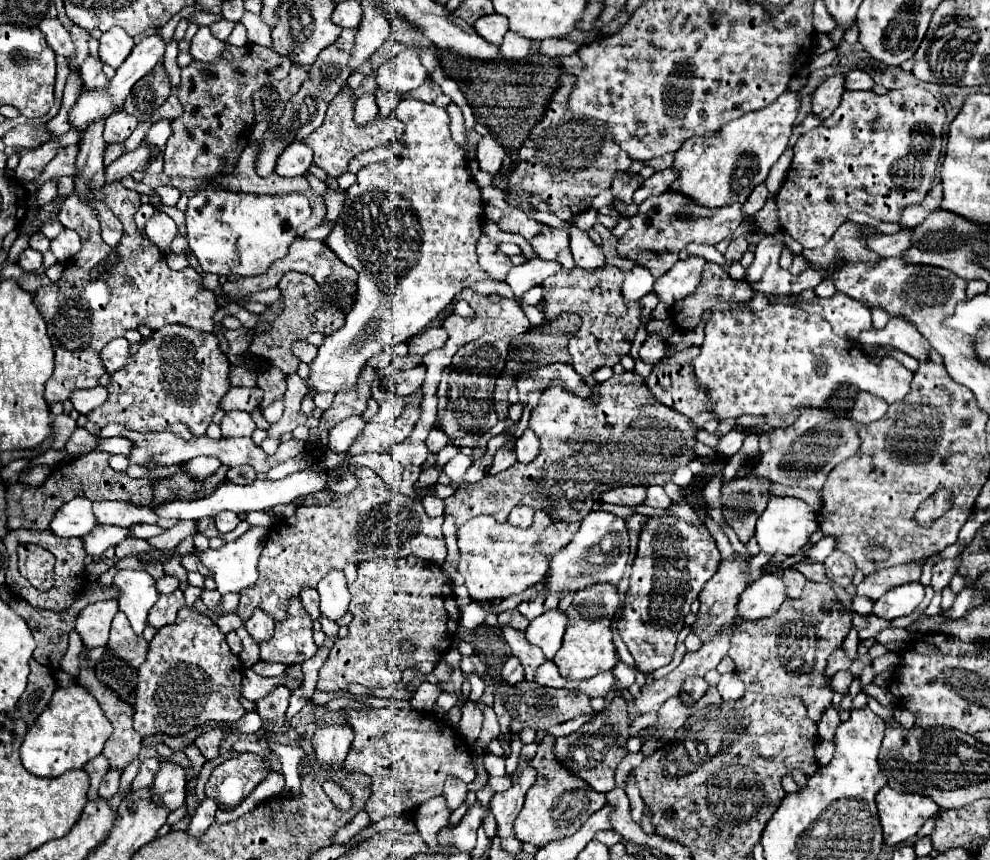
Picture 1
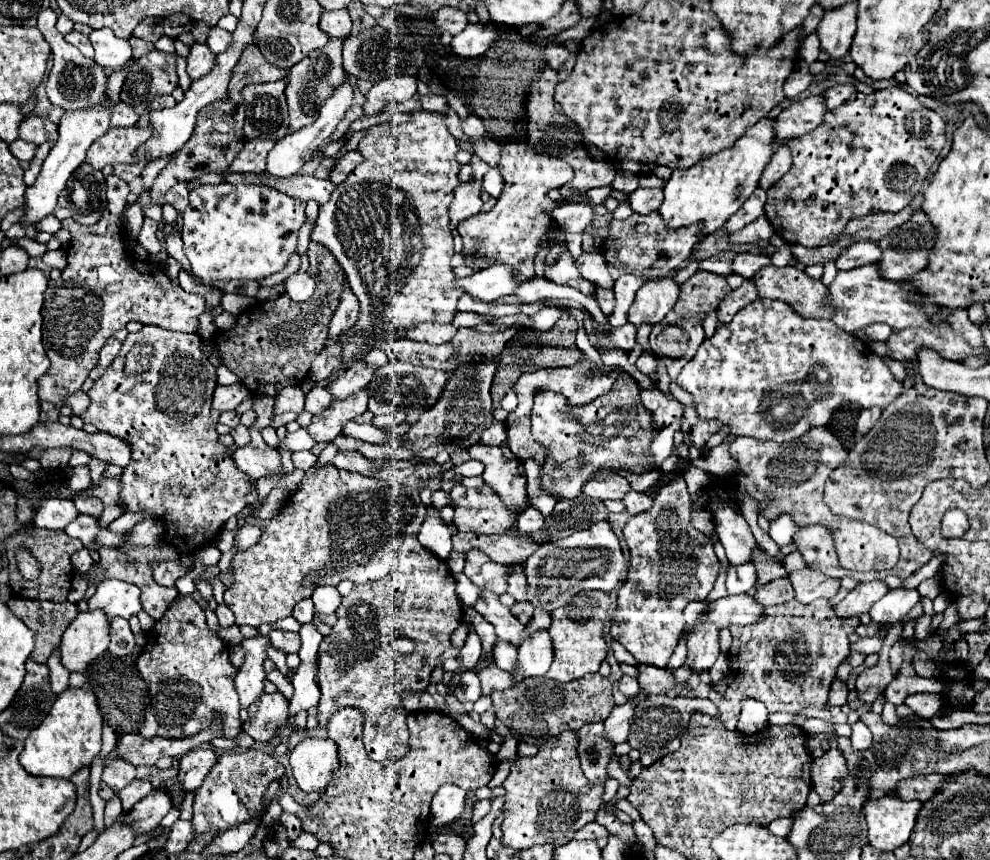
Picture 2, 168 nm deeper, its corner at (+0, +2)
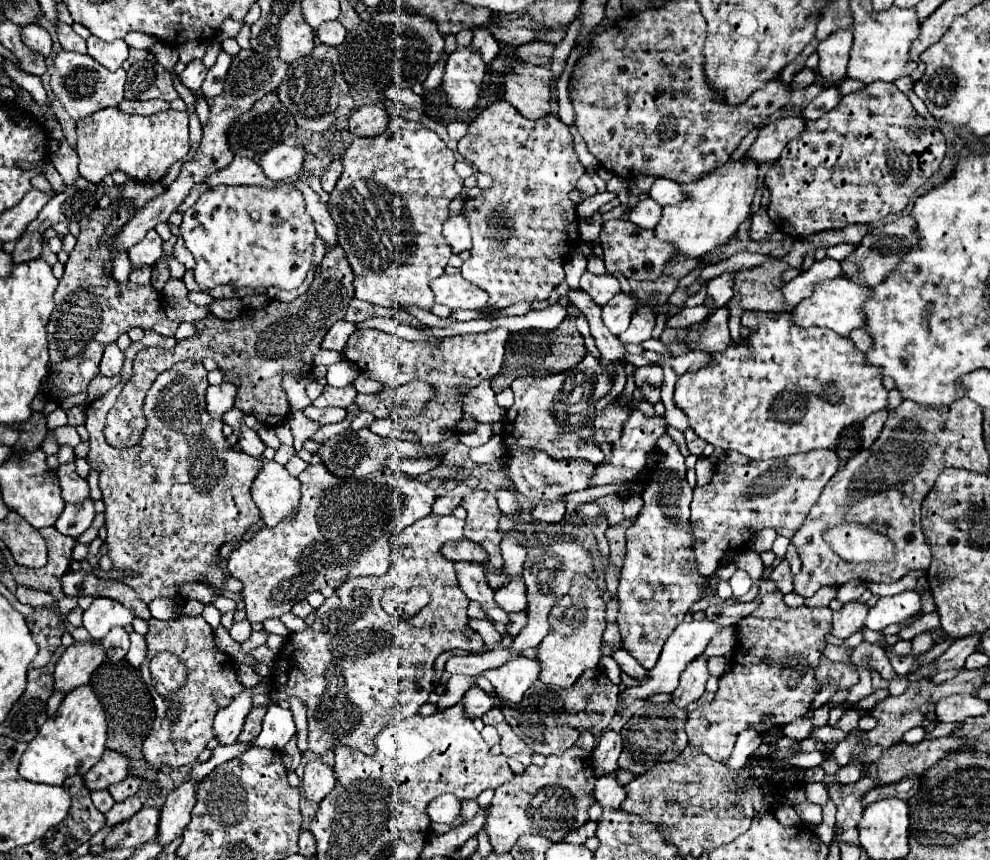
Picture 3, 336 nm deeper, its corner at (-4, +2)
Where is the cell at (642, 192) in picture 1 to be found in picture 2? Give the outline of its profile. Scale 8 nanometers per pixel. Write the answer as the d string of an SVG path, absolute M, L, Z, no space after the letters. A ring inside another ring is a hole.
M638 188L630 194L630 208L638 214L658 210L662 204L662 188Z

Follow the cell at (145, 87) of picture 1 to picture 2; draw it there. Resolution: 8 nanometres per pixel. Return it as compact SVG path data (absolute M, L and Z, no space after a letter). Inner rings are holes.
M150 50L146 56L140 56L138 68L130 72L130 78L126 78L120 98L140 116L156 96L172 94L176 86L178 74L174 54Z

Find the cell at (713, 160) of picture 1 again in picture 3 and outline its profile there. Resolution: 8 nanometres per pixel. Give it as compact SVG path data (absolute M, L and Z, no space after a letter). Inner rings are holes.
M740 158L738 162L728 162L726 166L716 168L710 176L698 180L698 184L682 184L690 198L676 206L662 208L662 218L654 228L654 234L672 244L676 254L686 258L702 258L706 252L728 244L738 226L750 216L756 182L758 166L750 158Z

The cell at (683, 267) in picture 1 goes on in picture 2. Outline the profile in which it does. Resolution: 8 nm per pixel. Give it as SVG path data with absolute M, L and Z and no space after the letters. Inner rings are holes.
M674 276L648 280L636 296L636 302L630 308L628 320L636 326L650 322L660 322L676 304L680 296L680 284L674 280Z

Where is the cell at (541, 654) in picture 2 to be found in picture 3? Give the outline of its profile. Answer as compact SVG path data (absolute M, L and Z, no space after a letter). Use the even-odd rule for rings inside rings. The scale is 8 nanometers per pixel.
M520 656L518 660L510 660L500 668L482 672L494 686L496 696L502 702L518 704L524 698L524 692L538 678L538 662Z

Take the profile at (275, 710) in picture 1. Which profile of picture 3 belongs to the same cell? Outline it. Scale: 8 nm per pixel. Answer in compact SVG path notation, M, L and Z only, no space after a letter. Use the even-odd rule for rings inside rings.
M252 708L252 710L250 710L250 714L246 716L246 722L244 722L244 726L242 726L242 732L240 732L240 736L238 736L238 742L248 744L248 742L256 740L256 736L258 736L260 730L262 730L264 714L266 714L266 708Z

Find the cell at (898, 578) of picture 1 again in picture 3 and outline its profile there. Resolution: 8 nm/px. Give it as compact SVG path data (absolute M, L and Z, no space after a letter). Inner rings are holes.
M848 602L844 604L842 610L834 612L832 616L832 636L836 638L850 638L854 632L864 628L864 618L866 618L866 604L860 602Z

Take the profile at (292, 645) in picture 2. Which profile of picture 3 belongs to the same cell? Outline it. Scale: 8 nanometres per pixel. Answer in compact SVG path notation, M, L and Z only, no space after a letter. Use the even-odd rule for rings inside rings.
M278 618L266 620L266 622L264 622L264 630L266 630L266 632L272 632L272 634L280 634L282 638L288 638L288 634L290 634L290 630L288 630Z

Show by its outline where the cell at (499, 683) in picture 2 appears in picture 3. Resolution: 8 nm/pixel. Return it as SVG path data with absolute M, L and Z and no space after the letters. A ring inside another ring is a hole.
M478 686L466 690L464 694L464 714L468 718L480 718L494 706L494 700Z

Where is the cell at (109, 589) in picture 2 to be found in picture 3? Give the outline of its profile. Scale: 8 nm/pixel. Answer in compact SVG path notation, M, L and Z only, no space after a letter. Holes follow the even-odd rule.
M94 598L88 610L84 610L82 616L82 626L90 632L94 640L100 640L110 632L114 626L126 626L132 624L136 616L130 614L128 608L118 604L116 600L106 600L106 598Z

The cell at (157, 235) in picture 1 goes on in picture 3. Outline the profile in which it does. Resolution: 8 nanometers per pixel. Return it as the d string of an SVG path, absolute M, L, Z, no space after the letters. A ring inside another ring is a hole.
M150 230L146 238L134 248L130 248L128 258L132 268L142 268L142 266L154 266L156 260L162 256L162 238L156 234L156 230Z

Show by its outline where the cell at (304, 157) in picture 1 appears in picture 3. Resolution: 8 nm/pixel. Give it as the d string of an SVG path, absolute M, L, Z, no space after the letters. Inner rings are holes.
M278 144L260 156L260 168L270 180L278 182L294 178L302 170L302 160L304 160L304 150L300 146L292 148Z

